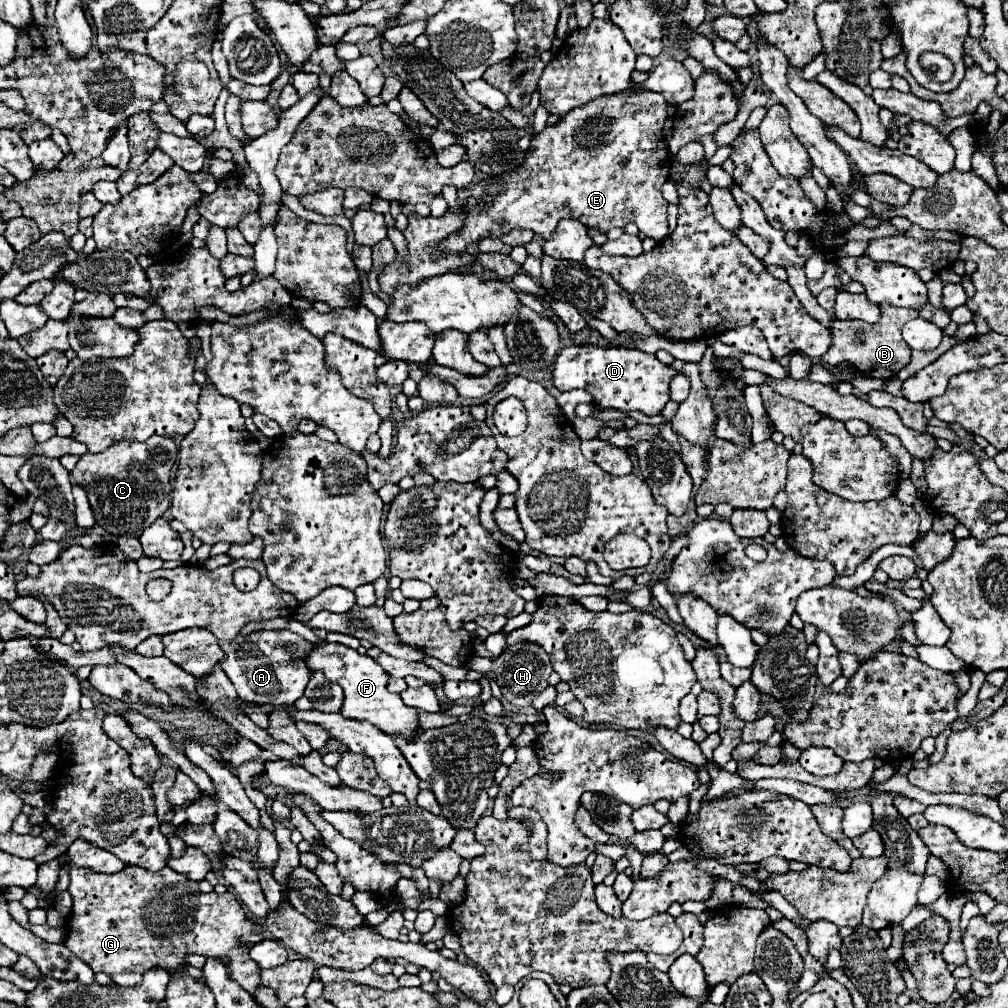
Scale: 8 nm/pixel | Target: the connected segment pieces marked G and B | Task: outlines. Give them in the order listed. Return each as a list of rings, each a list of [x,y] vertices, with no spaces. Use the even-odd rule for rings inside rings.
[[[125,865],[115,875],[105,875],[97,871],[89,871],[85,867],[69,867],[71,877],[71,897],[73,909],[67,921],[67,937],[63,941],[69,951],[73,951],[81,961],[85,961],[95,973],[117,975],[123,971],[143,973],[143,969],[163,967],[177,969],[185,963],[185,955],[199,953],[205,957],[227,957],[229,969],[233,971],[233,979],[245,987],[251,995],[261,985],[259,981],[259,965],[249,959],[249,947],[259,943],[263,937],[263,927],[247,917],[247,911],[237,901],[233,893],[201,893],[195,883],[187,877],[177,877],[171,867],[161,871],[145,871],[141,867]]]
[[[881,305],[881,319],[873,325],[861,323],[859,319],[833,319],[831,321],[831,331],[833,331],[833,345],[829,351],[821,357],[821,361],[827,367],[835,367],[841,363],[849,363],[853,369],[857,369],[865,377],[875,377],[875,379],[893,379],[909,361],[911,361],[911,347],[903,341],[901,329],[909,319],[915,319],[917,311],[913,309],[901,309],[893,305]],[[855,331],[865,333],[865,341],[859,343],[855,341]]]

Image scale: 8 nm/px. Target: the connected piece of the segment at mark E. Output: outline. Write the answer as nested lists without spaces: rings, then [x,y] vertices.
[[[629,81],[629,87],[617,95],[601,95],[601,99],[593,99],[593,103],[569,111],[555,125],[547,125],[541,133],[533,135],[531,147],[525,153],[525,163],[521,163],[517,171],[499,177],[483,177],[469,187],[471,197],[465,205],[465,223],[461,231],[445,237],[437,245],[437,251],[465,253],[469,245],[479,243],[481,239],[499,239],[513,229],[531,229],[543,239],[549,239],[559,219],[565,217],[579,219],[583,225],[597,229],[599,233],[609,233],[615,227],[635,223],[645,237],[655,241],[665,239],[669,235],[669,225],[661,185],[669,179],[671,169],[671,155],[663,137],[665,119],[667,103],[663,95],[639,89],[635,81]]]

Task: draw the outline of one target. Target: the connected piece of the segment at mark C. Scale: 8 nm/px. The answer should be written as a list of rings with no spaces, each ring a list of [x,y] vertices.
[[[171,437],[159,439],[157,447],[149,447],[147,443],[139,441],[121,441],[101,453],[85,453],[81,455],[79,463],[71,471],[71,477],[77,481],[79,487],[87,491],[93,515],[97,525],[101,525],[107,533],[113,535],[131,535],[139,537],[145,527],[149,527],[155,519],[159,519],[171,503],[171,473],[177,461],[177,443]]]

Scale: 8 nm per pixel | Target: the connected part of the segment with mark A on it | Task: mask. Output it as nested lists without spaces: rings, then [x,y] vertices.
[[[255,631],[251,635],[237,635],[233,641],[221,641],[225,659],[221,669],[231,679],[237,695],[249,703],[291,705],[301,695],[309,681],[309,669],[299,657],[311,651],[311,643],[291,631]]]

